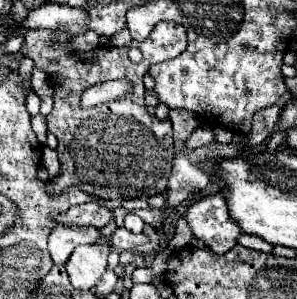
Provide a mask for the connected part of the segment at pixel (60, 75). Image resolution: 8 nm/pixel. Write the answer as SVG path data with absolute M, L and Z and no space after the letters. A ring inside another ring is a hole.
M158 22L152 34L144 42L132 42L130 46L98 46L90 52L70 52L64 48L52 48L52 46L66 46L70 40L62 30L30 30L24 38L22 54L32 58L40 70L44 70L50 78L54 78L54 110L46 116L48 132L56 134L58 138L58 156L60 156L60 172L52 180L46 182L48 194L64 194L64 190L78 186L86 194L102 200L130 200L130 198L150 198L154 194L160 194L168 186L168 174L170 164L174 158L174 140L172 140L172 122L160 120L156 116L150 116L144 104L144 74L154 62L164 62L170 58L176 58L184 52L184 46L188 42L184 34L184 26L176 22ZM130 48L144 50L142 62L132 62L128 58ZM128 78L134 82L134 92L122 100L106 102L102 106L94 106L90 110L80 108L80 94L90 88L92 84L106 82L106 80L118 80Z

